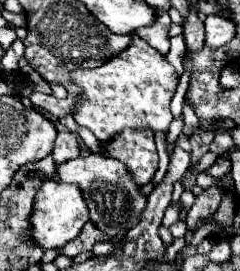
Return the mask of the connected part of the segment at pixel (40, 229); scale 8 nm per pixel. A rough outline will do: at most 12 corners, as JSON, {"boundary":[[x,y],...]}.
{"boundary":[[47,178],[35,196],[33,238],[63,248],[89,222],[83,192]]}

